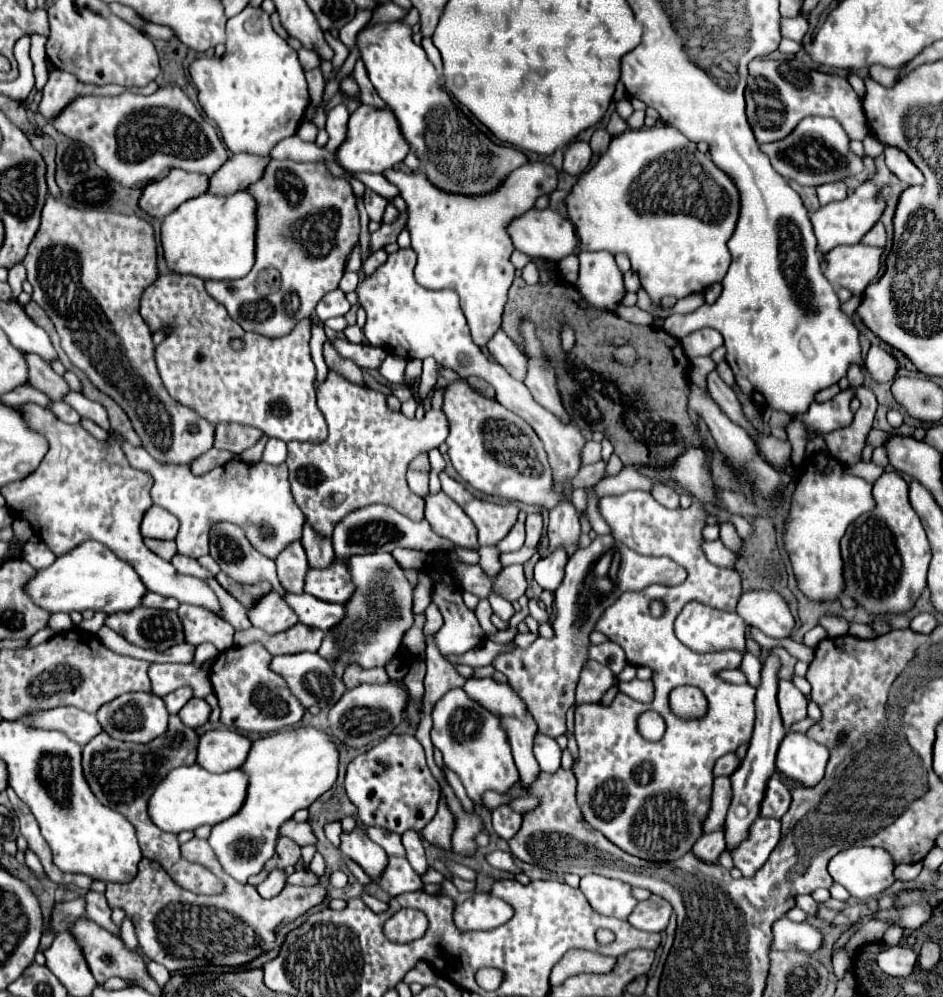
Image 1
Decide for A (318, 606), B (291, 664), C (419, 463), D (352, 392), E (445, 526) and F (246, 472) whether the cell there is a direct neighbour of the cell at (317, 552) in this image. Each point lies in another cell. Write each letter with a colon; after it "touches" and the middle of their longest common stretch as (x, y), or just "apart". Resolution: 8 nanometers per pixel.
A: apart
B: apart
C: apart
D: touches (315, 531)
E: apart
F: touches (302, 530)

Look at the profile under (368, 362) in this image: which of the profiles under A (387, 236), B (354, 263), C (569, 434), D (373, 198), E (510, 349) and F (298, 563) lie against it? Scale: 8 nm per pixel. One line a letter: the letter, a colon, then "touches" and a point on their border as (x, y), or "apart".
A: apart
B: apart
C: touches (379, 346)
D: apart
E: apart
F: apart

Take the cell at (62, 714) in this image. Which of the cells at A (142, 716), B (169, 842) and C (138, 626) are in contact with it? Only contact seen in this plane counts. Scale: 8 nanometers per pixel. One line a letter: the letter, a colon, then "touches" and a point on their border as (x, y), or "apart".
A: touches (98, 722)
B: touches (92, 738)
C: apart

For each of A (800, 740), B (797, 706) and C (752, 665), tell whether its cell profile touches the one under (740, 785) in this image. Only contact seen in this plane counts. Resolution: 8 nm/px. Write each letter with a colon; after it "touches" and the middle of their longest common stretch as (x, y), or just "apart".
A: touches (777, 750)
B: touches (778, 706)
C: touches (759, 674)

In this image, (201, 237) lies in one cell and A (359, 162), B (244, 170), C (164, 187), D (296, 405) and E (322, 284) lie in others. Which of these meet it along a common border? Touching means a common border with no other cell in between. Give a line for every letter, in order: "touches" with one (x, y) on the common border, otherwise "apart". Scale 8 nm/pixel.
A: apart
B: touches (225, 195)
C: touches (181, 204)
D: touches (190, 274)
E: touches (254, 244)

